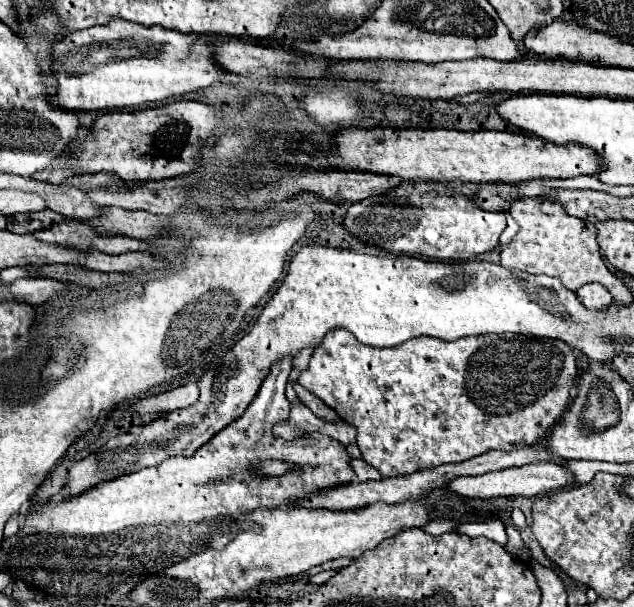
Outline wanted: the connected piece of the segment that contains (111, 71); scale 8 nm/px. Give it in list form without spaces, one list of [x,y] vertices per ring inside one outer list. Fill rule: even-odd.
[[[114,20],[106,28],[90,28],[84,32],[72,32],[68,38],[56,42],[52,46],[54,62],[68,62],[68,74],[56,74],[58,80],[58,104],[66,110],[114,110],[114,108],[138,108],[146,102],[164,102],[172,96],[182,96],[188,92],[196,92],[220,82],[222,66],[214,64],[214,48],[216,40],[208,34],[184,34],[178,30],[168,30],[162,26],[138,26],[124,20]],[[88,38],[106,38],[106,40],[126,40],[122,48],[114,48],[108,44],[86,44]]]

